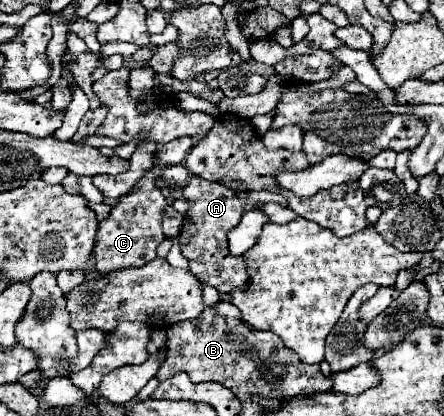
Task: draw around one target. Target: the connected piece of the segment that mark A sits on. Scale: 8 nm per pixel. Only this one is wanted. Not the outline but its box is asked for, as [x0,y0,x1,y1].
[179,177,249,293]

